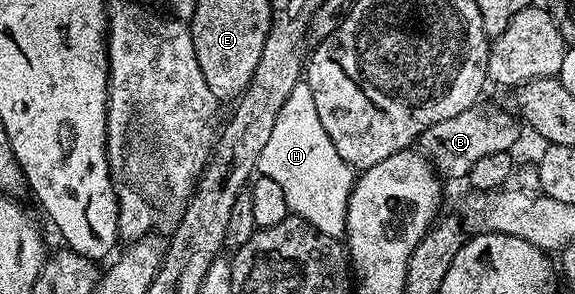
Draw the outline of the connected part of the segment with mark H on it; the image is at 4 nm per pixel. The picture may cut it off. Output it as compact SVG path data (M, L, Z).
M301 79L294 91L286 95L286 103L282 103L278 119L274 119L274 129L266 145L260 152L259 176L274 179L274 183L282 187L282 195L286 195L291 208L315 229L343 238L354 170L334 151L330 135L326 135L326 127L322 127L322 119L318 119L318 107L314 107L314 95L307 80Z

